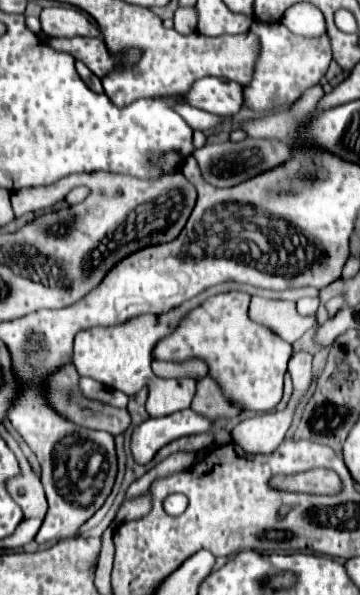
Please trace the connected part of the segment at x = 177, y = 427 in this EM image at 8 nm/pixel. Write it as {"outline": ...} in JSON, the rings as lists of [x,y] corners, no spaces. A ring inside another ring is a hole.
{"outline":[[[189,408],[179,410],[171,416],[149,418],[141,426],[137,426],[133,432],[133,438],[131,438],[133,458],[139,464],[147,464],[157,454],[157,450],[173,440],[201,434],[211,428],[213,428],[213,422],[209,422],[205,416],[195,414]]]}

